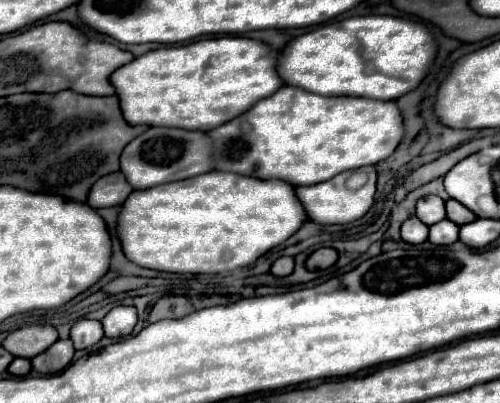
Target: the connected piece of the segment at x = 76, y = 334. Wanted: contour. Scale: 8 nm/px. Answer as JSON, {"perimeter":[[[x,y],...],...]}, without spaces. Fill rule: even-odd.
{"perimeter":[[[79,320],[71,328],[71,342],[75,350],[85,350],[97,344],[101,338],[103,338],[103,330],[101,330],[101,322],[97,320]]]}

